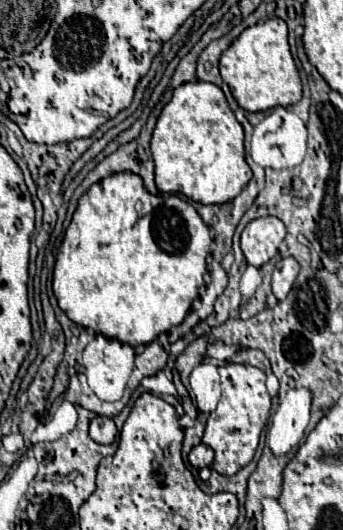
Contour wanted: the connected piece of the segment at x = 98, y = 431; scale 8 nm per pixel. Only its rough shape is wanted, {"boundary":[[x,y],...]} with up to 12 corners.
{"boundary":[[95,416],[89,434],[97,444],[113,444],[117,436],[111,418]]}

